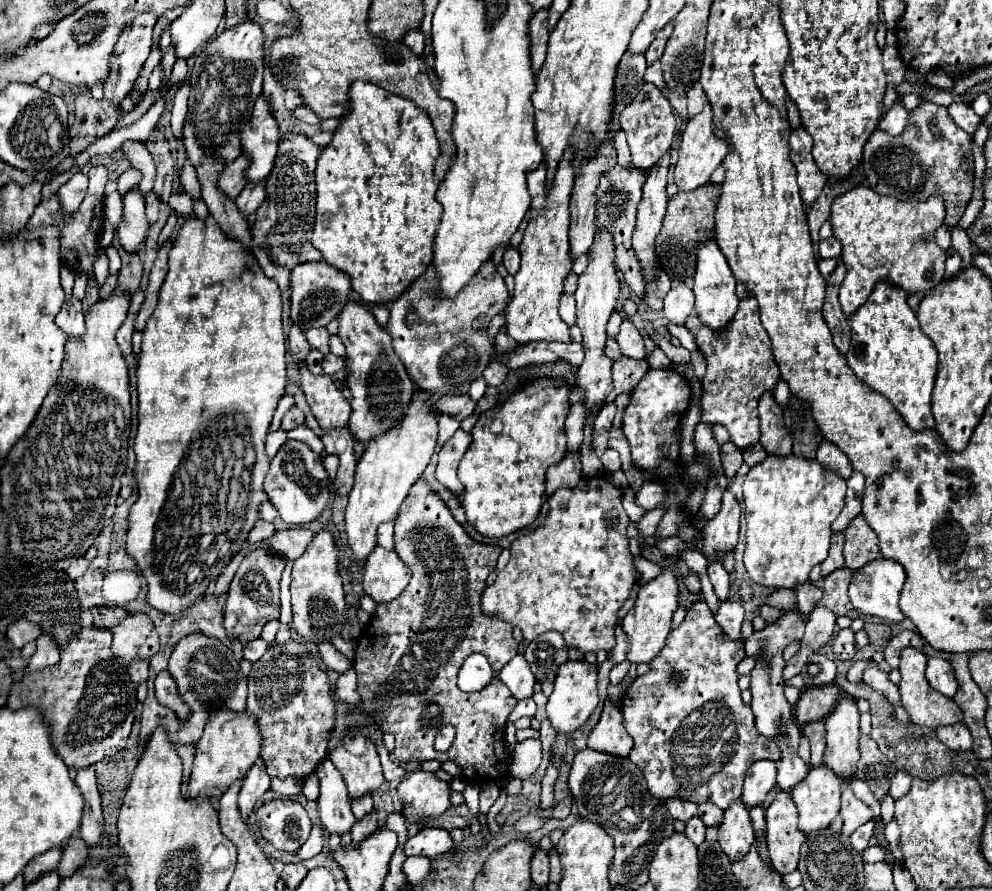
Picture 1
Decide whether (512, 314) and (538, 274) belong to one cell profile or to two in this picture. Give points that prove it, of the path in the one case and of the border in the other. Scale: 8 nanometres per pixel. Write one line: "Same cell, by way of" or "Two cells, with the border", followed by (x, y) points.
Same cell, by way of (519, 302)

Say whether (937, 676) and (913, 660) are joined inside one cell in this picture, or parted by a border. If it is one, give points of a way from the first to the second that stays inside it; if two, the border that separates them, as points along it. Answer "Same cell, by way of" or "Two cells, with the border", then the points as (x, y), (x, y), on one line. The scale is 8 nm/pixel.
Two cells, with the border (929, 658), (925, 676), (930, 687), (933, 690), (939, 691), (942, 695), (946, 695), (946, 697), (953, 698)

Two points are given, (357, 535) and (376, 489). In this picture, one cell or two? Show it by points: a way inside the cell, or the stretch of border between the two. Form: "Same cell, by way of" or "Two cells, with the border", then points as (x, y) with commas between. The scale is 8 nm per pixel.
Same cell, by way of (357, 534)

